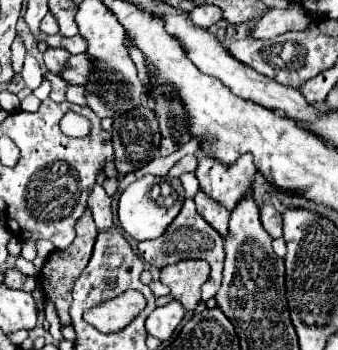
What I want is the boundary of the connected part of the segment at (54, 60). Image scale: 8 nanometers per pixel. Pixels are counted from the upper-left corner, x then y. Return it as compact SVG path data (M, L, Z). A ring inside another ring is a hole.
M47 49L43 55L45 55L45 65L47 65L47 69L49 69L51 73L55 73L55 75L61 73L61 69L63 69L65 63L67 63L67 59L71 57L71 53L65 51L65 49Z

